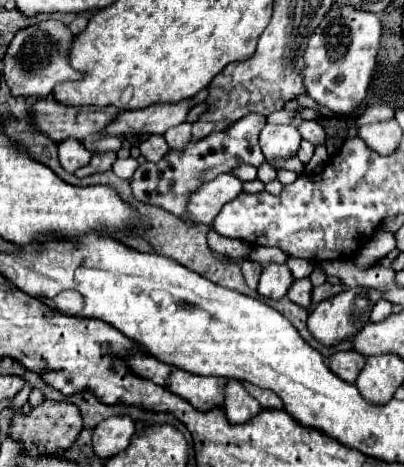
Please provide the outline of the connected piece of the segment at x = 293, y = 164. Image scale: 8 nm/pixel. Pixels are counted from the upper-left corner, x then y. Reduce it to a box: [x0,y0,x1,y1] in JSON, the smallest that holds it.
[269,156,304,174]

